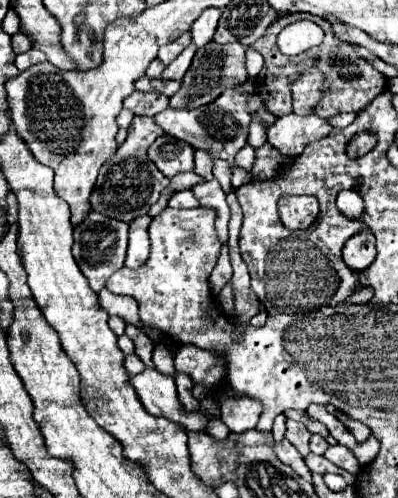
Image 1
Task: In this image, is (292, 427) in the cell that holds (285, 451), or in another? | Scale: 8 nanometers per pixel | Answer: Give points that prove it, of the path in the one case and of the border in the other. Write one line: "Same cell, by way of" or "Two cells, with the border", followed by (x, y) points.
Two cells, with the border (285, 438), (305, 458)

